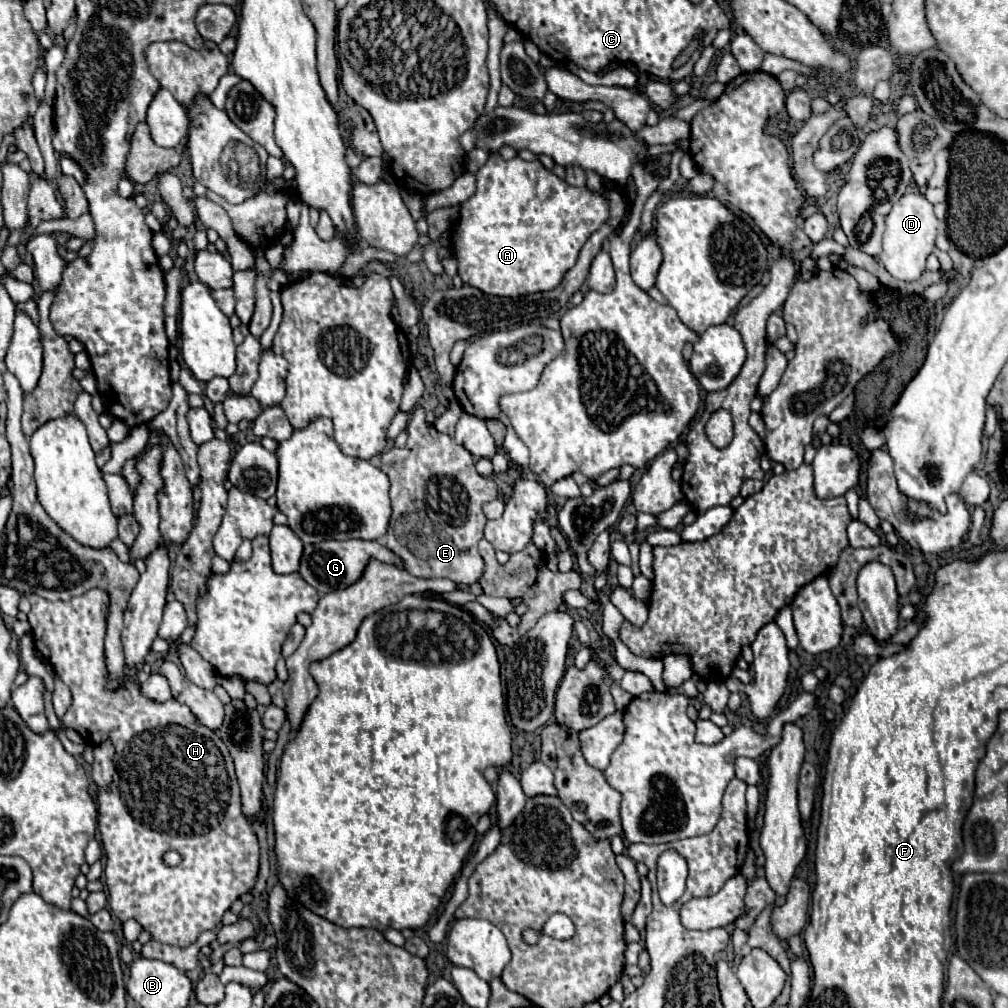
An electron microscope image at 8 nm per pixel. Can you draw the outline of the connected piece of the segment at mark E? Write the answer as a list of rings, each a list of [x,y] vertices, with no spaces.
[[[416,408],[408,422],[408,442],[404,448],[390,448],[380,456],[380,470],[390,478],[392,520],[384,544],[402,560],[404,570],[420,578],[450,578],[456,584],[474,584],[484,572],[484,560],[478,554],[478,542],[484,538],[482,530],[486,516],[482,502],[498,496],[496,482],[476,472],[474,458],[454,438],[440,434],[424,418],[424,408]]]

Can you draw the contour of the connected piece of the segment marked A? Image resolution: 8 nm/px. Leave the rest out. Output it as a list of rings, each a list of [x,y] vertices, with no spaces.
[[[490,154],[488,162],[476,172],[476,192],[474,192],[474,196],[462,204],[462,208],[460,208],[460,220],[452,228],[452,252],[454,252],[456,260],[458,260],[458,274],[464,280],[464,284],[474,286],[474,288],[478,288],[478,290],[482,290],[486,294],[492,294],[492,296],[510,296],[510,298],[514,298],[514,296],[524,296],[524,294],[534,294],[534,292],[546,292],[550,288],[556,288],[560,284],[562,276],[566,274],[566,270],[570,270],[576,264],[578,252],[580,252],[582,244],[590,238],[592,232],[596,232],[608,220],[608,208],[610,208],[610,202],[608,202],[606,194],[592,192],[586,186],[584,188],[568,186],[554,172],[546,170],[538,160],[524,162],[518,156],[512,158],[512,160],[502,160],[500,154]]]

